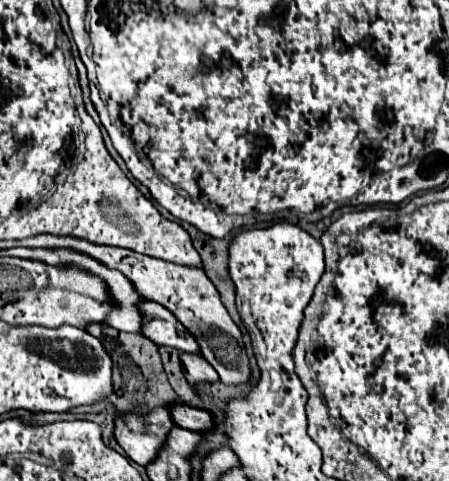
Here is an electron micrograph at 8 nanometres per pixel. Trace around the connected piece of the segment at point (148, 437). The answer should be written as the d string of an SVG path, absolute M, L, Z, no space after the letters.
M157 407L149 415L115 415L113 435L129 459L145 465L157 457L171 427L169 411Z

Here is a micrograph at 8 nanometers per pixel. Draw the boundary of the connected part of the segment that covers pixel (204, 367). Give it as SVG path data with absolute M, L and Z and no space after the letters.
M179 351L179 359L181 359L183 369L185 369L185 379L191 385L195 385L199 381L217 381L219 379L217 371L201 355Z

